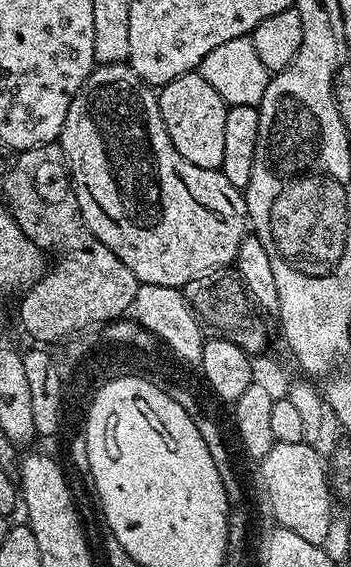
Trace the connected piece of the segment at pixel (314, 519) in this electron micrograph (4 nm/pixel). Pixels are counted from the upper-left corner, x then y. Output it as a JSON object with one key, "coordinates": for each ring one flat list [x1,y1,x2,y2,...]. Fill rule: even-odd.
{"coordinates":[[306,441,299,444,274,442,271,452,260,459,259,466,261,482,269,497,269,510,277,521,276,525,282,530,295,532,295,536,307,540,307,544,323,546,335,511,335,498,331,493,331,478,326,463,325,466,321,463,321,454,316,449,316,445]]}

